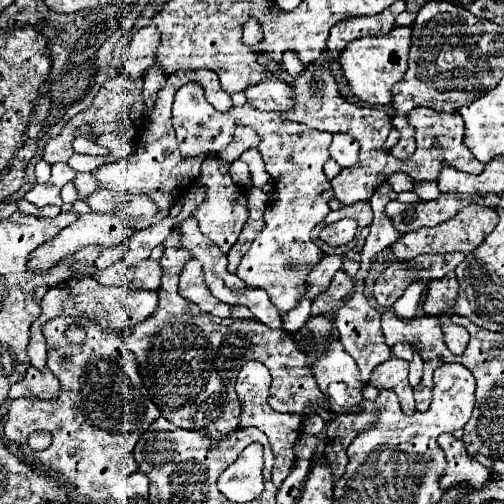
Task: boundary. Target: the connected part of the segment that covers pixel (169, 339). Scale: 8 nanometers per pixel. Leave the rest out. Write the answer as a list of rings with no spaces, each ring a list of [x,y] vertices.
[[[166,238],[163,243],[166,252],[160,259],[162,264],[162,278],[160,285],[160,302],[154,314],[146,318],[144,322],[136,324],[132,334],[128,336],[128,348],[136,354],[140,374],[144,378],[144,386],[148,388],[148,394],[152,402],[160,408],[162,416],[168,418],[178,428],[186,430],[200,430],[208,428],[208,432],[234,432],[238,428],[238,394],[234,390],[236,376],[240,370],[242,360],[260,360],[266,364],[271,377],[271,387],[268,402],[278,412],[294,412],[300,416],[316,416],[316,408],[326,408],[326,396],[318,390],[318,384],[314,382],[314,376],[310,372],[308,360],[298,350],[296,344],[282,344],[282,332],[270,330],[266,324],[252,320],[236,320],[236,318],[216,318],[212,314],[202,312],[198,306],[190,304],[186,298],[178,292],[179,276],[184,264],[192,258],[186,250],[180,250],[178,238]]]

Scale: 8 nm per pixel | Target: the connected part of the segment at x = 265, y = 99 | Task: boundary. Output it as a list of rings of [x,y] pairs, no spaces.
[[[266,78],[266,82],[246,88],[244,94],[246,102],[258,110],[288,110],[294,106],[292,90],[278,78]]]

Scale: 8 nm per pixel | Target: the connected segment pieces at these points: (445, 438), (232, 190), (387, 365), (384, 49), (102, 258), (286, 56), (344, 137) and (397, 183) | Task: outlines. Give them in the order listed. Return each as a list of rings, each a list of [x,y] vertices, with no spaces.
[[[440,434],[438,444],[446,452],[448,460],[448,468],[440,478],[440,488],[448,490],[450,486],[468,484],[474,490],[482,490],[482,486],[490,480],[490,470],[468,456],[464,442],[452,434]]]
[[[206,160],[206,162],[202,164],[200,182],[206,182],[206,186],[208,186],[208,196],[206,196],[206,200],[204,200],[192,214],[194,214],[196,220],[198,220],[200,232],[208,236],[224,254],[228,254],[228,250],[230,250],[230,248],[234,246],[234,242],[238,240],[238,236],[240,236],[240,232],[242,232],[242,226],[244,226],[246,218],[248,218],[246,194],[242,194],[240,188],[232,182],[230,174],[222,174],[222,172],[218,170],[218,166],[216,166],[214,160]]]
[[[392,356],[386,362],[378,364],[372,370],[368,384],[378,388],[378,390],[382,390],[382,388],[394,390],[398,394],[398,398],[400,398],[402,410],[406,414],[414,414],[416,412],[414,396],[412,396],[412,386],[408,384],[408,362],[406,360],[400,360],[396,356]]]
[[[394,26],[386,34],[378,34],[374,38],[358,38],[358,42],[350,42],[346,50],[340,54],[340,64],[344,70],[344,76],[352,88],[352,92],[362,100],[370,104],[386,106],[390,104],[390,90],[394,84],[402,80],[406,74],[406,62],[408,62],[408,50],[410,50],[410,26]]]
[[[124,242],[118,244],[118,246],[112,246],[112,248],[104,248],[104,250],[100,252],[100,256],[96,258],[96,262],[94,262],[96,268],[106,268],[106,266],[118,262],[118,260],[122,258],[124,250],[126,250],[126,244],[124,244]]]
[[[286,50],[286,52],[282,54],[282,64],[286,66],[286,70],[288,70],[290,74],[298,74],[298,72],[302,72],[302,68],[304,68],[304,64],[300,62],[300,58],[298,58],[298,54],[296,54],[294,50]]]
[[[332,134],[330,156],[344,168],[352,166],[358,160],[358,140],[350,138],[350,134]]]
[[[394,174],[388,182],[396,192],[404,192],[404,190],[412,190],[414,188],[414,180],[408,174]]]

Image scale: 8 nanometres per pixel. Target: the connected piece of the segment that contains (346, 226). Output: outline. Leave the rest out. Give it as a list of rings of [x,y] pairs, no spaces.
[[[344,218],[344,220],[338,220],[334,224],[328,224],[322,228],[322,232],[318,236],[324,242],[328,242],[330,246],[344,246],[356,236],[356,220]]]

